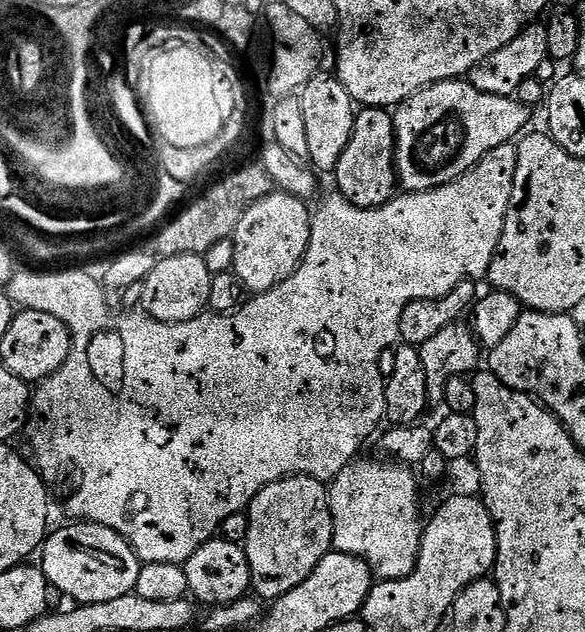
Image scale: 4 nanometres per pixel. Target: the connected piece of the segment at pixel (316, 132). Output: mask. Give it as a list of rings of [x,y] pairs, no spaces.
[[[325,70],[318,72],[299,93],[303,118],[307,118],[307,143],[311,145],[307,160],[314,169],[322,173],[323,171],[332,173],[337,167],[339,158],[343,158],[343,150],[347,150],[347,142],[351,142],[358,113],[355,101],[343,86],[343,82],[338,80],[336,75],[329,73],[328,76],[327,72]]]

